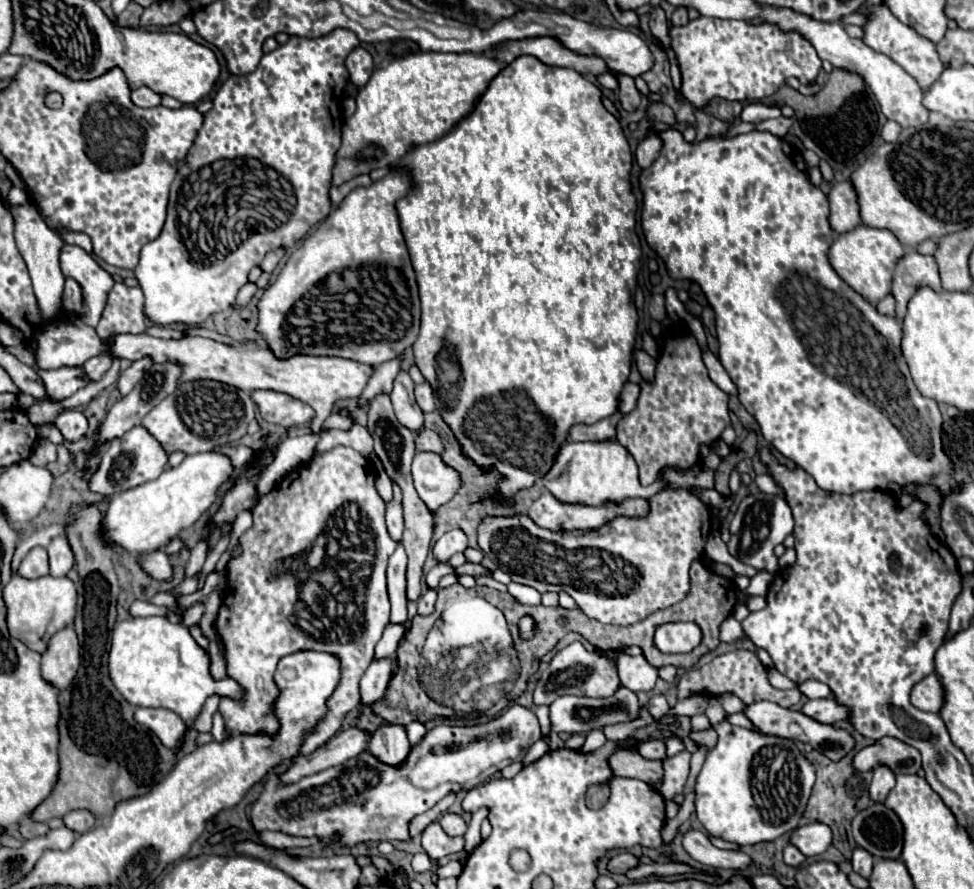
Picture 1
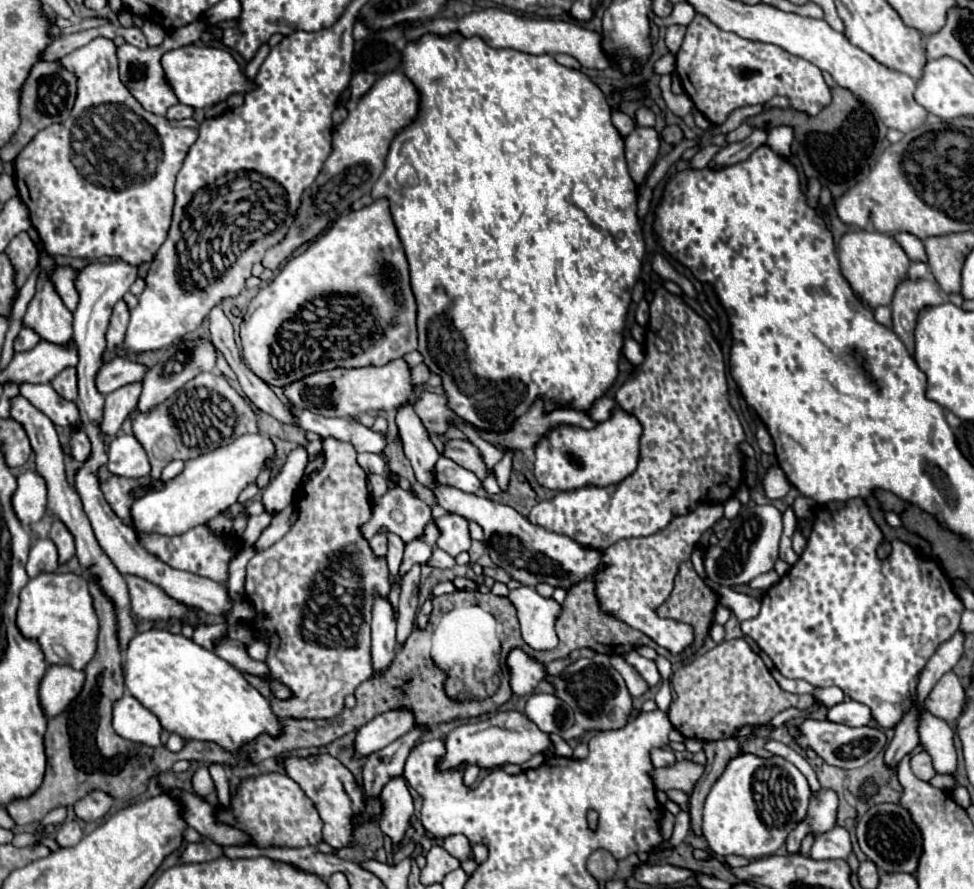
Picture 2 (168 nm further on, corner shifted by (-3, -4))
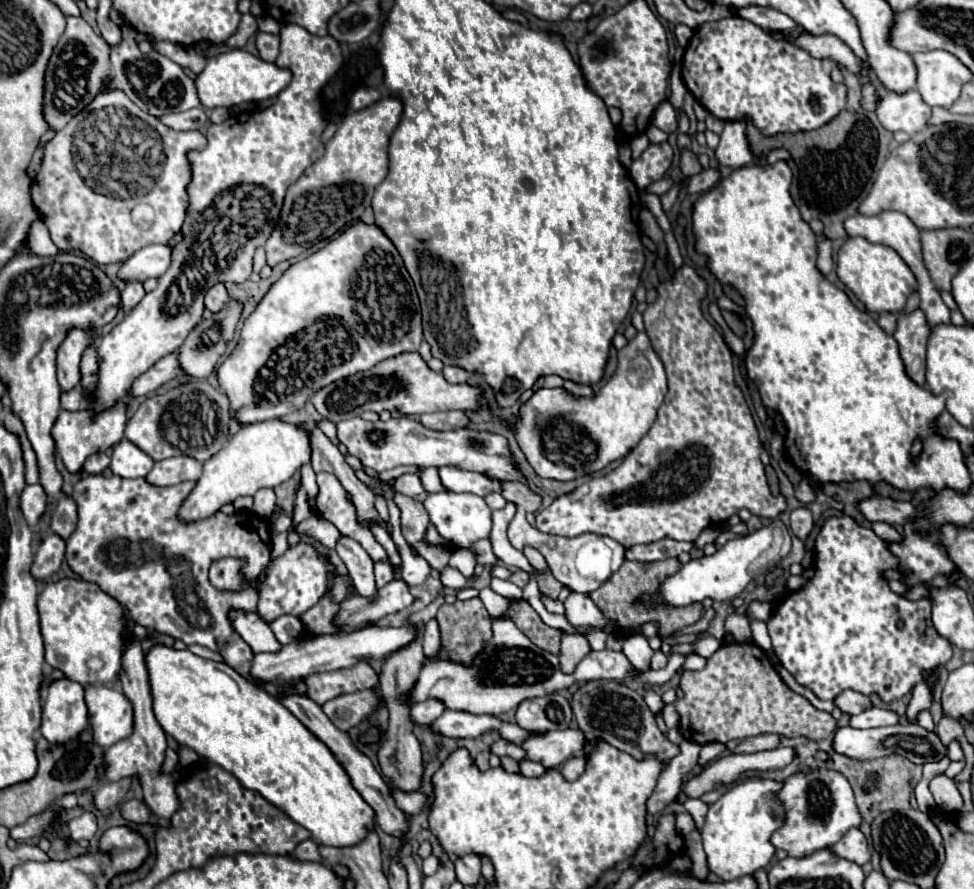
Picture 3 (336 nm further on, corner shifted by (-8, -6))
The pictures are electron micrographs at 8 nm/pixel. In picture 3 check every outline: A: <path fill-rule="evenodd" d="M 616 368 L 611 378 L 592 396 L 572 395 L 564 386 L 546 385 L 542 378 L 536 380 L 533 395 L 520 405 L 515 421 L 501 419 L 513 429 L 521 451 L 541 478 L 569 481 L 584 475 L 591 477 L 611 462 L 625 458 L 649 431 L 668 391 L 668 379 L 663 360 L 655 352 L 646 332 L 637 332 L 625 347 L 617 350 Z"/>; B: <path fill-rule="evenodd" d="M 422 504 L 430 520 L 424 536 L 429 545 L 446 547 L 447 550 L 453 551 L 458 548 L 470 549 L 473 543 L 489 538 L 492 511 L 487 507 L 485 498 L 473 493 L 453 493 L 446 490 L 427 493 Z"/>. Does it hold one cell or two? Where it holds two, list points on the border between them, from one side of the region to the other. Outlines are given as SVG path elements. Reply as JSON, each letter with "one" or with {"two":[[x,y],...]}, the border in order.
{"A":"one","B":{"two":[[430,524],[441,535],[451,540],[458,547]]}}

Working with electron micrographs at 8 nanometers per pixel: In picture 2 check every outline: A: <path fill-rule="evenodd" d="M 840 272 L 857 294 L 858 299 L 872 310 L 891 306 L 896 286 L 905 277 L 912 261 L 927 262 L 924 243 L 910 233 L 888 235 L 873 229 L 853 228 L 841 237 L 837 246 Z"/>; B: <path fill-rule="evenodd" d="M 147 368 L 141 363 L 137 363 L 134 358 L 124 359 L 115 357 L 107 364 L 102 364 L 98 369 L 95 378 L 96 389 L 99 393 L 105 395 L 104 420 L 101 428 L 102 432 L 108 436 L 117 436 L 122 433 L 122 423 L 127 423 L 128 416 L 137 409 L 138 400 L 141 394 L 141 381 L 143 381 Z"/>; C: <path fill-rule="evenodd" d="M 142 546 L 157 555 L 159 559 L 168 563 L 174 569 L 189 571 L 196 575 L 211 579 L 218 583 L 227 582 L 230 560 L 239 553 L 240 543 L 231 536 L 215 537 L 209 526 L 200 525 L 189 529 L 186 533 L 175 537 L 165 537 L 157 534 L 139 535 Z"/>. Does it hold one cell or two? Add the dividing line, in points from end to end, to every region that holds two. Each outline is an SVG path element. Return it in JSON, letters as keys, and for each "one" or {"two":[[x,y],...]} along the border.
{"A":{"two":[[893,234],[893,238],[911,261]]},"B":{"two":[[140,382],[127,382],[105,396]]},"C":"one"}

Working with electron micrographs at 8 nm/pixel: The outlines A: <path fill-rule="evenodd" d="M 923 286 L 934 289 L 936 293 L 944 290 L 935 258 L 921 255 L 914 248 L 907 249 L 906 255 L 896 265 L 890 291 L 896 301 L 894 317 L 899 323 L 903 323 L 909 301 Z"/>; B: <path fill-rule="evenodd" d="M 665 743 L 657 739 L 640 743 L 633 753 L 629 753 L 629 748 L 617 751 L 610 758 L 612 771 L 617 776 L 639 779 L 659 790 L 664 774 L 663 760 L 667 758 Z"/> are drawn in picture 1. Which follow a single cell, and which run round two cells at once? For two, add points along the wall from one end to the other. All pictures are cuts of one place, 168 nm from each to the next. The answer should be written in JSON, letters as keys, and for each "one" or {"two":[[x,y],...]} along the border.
{"A":"one","B":{"two":[[635,750],[644,758],[662,760]]}}

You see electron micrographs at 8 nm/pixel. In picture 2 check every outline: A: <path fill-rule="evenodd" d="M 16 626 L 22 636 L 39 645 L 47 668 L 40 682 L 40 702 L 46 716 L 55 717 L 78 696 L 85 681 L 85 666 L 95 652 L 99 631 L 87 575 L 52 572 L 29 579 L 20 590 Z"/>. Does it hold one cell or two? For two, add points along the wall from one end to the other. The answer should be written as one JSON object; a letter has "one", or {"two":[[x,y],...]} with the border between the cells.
{"A":{"two":[[47,666],[52,663],[65,663],[82,670]]}}

